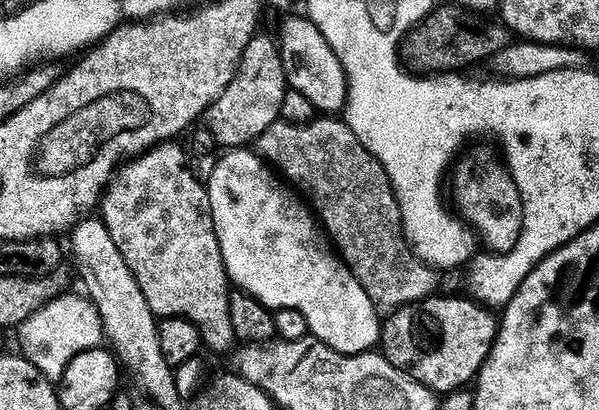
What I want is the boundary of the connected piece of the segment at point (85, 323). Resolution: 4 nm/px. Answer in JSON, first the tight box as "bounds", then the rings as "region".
{"bounds":[19,294,105,382],"region":[[[65,294],[51,300],[42,310],[38,310],[27,322],[20,325],[19,351],[42,375],[53,382],[63,381],[66,366],[91,348],[99,348],[105,343],[104,323],[87,295]]]}

